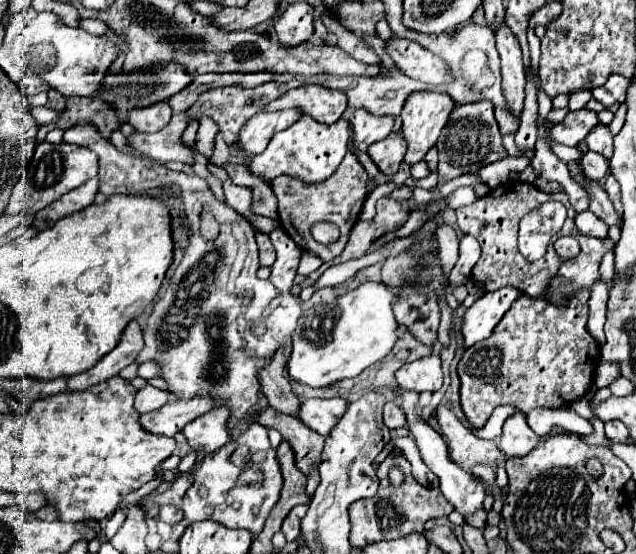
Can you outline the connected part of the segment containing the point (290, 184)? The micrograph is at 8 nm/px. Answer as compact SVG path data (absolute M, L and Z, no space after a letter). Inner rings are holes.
M347 153L343 157L339 169L329 179L325 179L323 183L307 185L303 181L297 181L293 177L285 177L283 175L283 177L277 177L271 183L271 189L277 195L279 221L281 221L281 227L285 229L285 233L289 233L289 237L293 237L293 241L303 251L313 251L323 261L331 261L331 259L335 259L343 251L343 247L345 247L345 243L349 239L349 231L353 229L353 225L355 225L355 221L357 221L357 217L361 213L361 207L363 207L365 197L367 197L367 173L359 165L357 157L353 153ZM317 221L331 221L331 223L335 223L341 229L339 239L335 243L327 245L327 247L323 247L317 241L313 241L309 229Z

